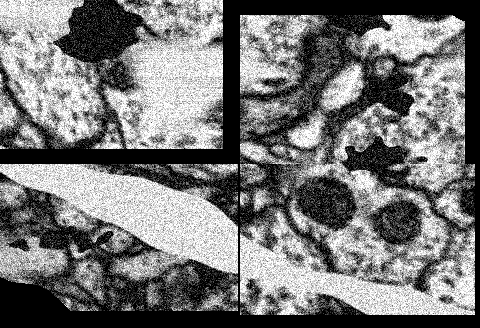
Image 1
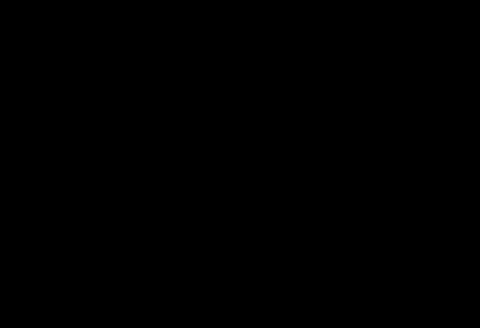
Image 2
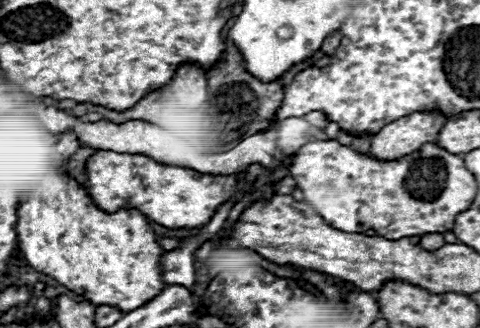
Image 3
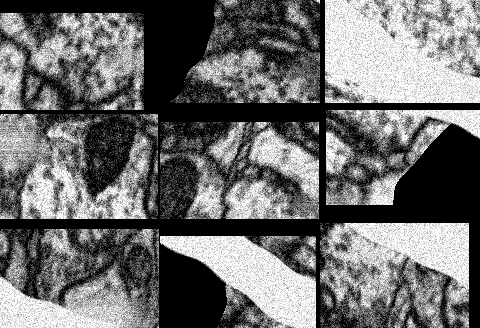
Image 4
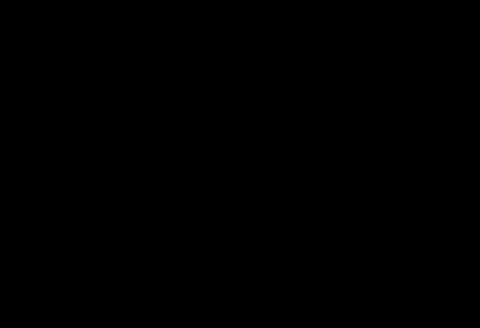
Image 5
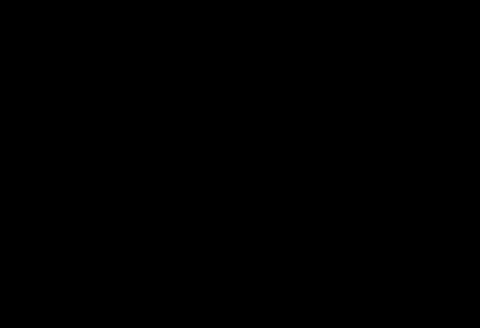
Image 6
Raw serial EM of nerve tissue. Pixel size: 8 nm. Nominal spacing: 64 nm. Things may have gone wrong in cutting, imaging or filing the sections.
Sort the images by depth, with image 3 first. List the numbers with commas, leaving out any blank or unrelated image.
3, 1, 4

